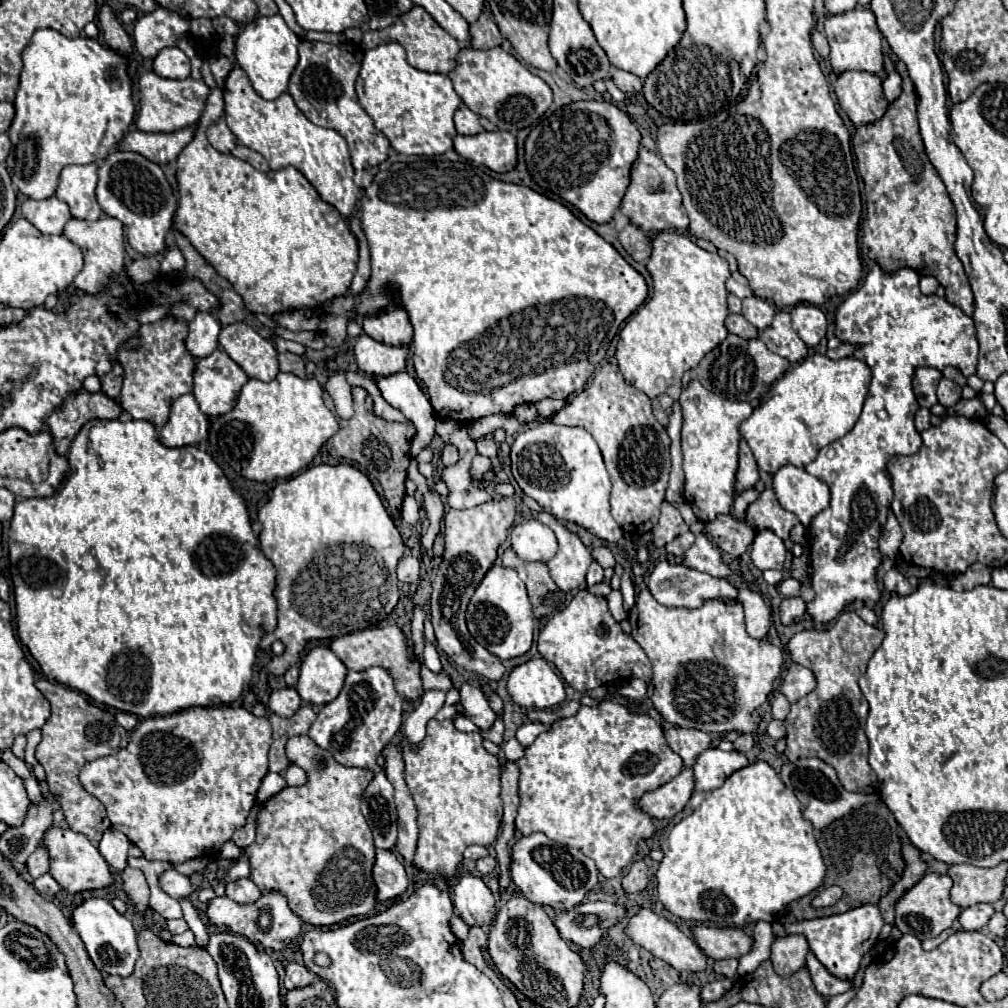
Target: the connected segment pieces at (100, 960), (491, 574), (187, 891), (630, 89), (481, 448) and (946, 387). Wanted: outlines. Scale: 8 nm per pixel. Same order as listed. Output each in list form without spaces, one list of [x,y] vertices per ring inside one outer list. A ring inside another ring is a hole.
[[[87,898],[81,906],[73,912],[73,926],[79,932],[93,964],[103,974],[115,974],[125,978],[127,974],[133,974],[135,962],[139,958],[139,946],[137,946],[137,932],[129,918],[119,914],[107,900],[103,898]]]
[[[499,562],[485,574],[483,582],[477,586],[469,608],[467,608],[467,628],[471,636],[501,660],[523,656],[533,642],[533,610],[527,598],[527,590],[515,570],[503,568]]]
[[[175,870],[163,872],[163,876],[161,876],[161,888],[163,888],[171,898],[175,898],[175,900],[193,894],[193,886],[191,886],[189,878],[183,876],[183,874],[179,874],[179,872],[175,872]]]
[[[613,68],[611,70],[611,78],[615,82],[615,86],[619,90],[623,90],[625,94],[629,96],[635,96],[635,94],[641,94],[641,88],[643,88],[643,80],[635,74],[629,74],[625,70],[619,70],[619,68]]]
[[[481,438],[481,440],[477,440],[477,452],[479,454],[483,454],[483,456],[489,458],[495,458],[497,456],[497,450],[499,450],[499,446],[497,446],[497,442],[493,438]]]
[[[941,378],[939,386],[937,386],[937,398],[939,398],[939,404],[943,404],[947,408],[955,406],[961,400],[961,386],[957,386],[953,380]]]

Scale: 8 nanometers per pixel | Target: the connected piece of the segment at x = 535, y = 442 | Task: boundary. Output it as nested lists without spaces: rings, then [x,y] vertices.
[[[543,422],[519,432],[511,446],[511,470],[521,490],[557,520],[583,526],[593,536],[611,544],[623,538],[623,530],[609,512],[609,474],[601,450],[587,430]]]

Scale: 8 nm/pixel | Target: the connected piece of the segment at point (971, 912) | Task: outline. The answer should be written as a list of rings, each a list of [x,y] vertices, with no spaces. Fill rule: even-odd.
[[[979,904],[979,906],[969,906],[963,908],[959,914],[959,922],[963,930],[981,930],[987,926],[991,916],[995,914],[995,908],[991,904]]]

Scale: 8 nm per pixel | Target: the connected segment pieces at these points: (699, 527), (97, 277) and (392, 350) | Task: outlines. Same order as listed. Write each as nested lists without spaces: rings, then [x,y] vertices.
[[[701,522],[691,524],[691,532],[695,534],[695,544],[681,556],[681,562],[687,568],[711,574],[713,578],[731,580],[733,570],[723,562],[721,550],[709,540],[705,524],[701,524]]]
[[[101,216],[95,222],[89,220],[77,220],[71,218],[67,222],[67,226],[63,228],[63,236],[67,240],[71,240],[75,246],[79,246],[79,250],[83,252],[85,258],[85,266],[83,270],[75,276],[73,286],[87,292],[87,294],[97,294],[101,290],[105,290],[115,276],[119,276],[123,272],[123,260],[125,260],[125,238],[123,238],[123,224],[115,218],[109,216]]]
[[[361,334],[355,342],[355,362],[361,372],[369,376],[387,376],[405,370],[407,348],[403,346],[385,346],[375,342],[367,334]]]

